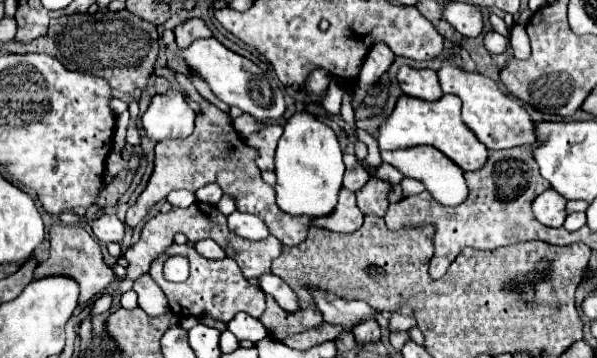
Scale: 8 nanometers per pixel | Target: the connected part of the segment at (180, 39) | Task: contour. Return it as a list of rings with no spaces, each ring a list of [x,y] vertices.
[[[189,18],[189,20],[181,22],[181,24],[177,24],[175,36],[177,36],[177,44],[181,48],[185,48],[185,44],[191,44],[191,40],[209,38],[211,30],[207,28],[207,24],[201,18]]]

